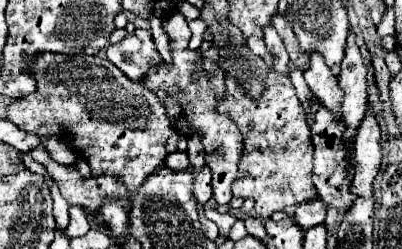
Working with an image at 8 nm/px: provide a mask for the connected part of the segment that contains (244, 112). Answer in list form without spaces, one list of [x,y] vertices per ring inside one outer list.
[[[246,38],[246,46],[252,54],[268,64],[268,78],[260,98],[250,98],[242,86],[226,78],[226,90],[218,100],[218,112],[228,116],[242,134],[244,152],[240,158],[240,172],[248,172],[248,178],[236,180],[232,190],[234,196],[254,198],[256,214],[260,218],[270,218],[274,212],[284,210],[288,204],[302,204],[316,196],[312,184],[312,154],[314,146],[310,142],[310,128],[304,118],[302,104],[296,90],[286,74],[274,70],[274,56],[268,52],[262,38]]]

